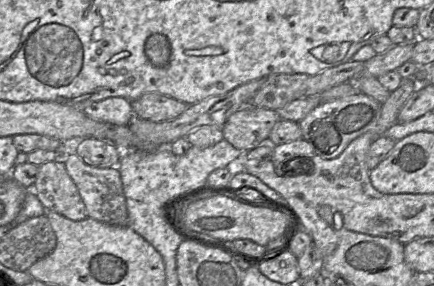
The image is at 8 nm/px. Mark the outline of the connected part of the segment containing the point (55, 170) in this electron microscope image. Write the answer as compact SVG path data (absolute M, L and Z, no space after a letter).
M61 154L58 158L38 166L32 190L48 211L54 211L74 221L87 217L85 204L66 170Z

